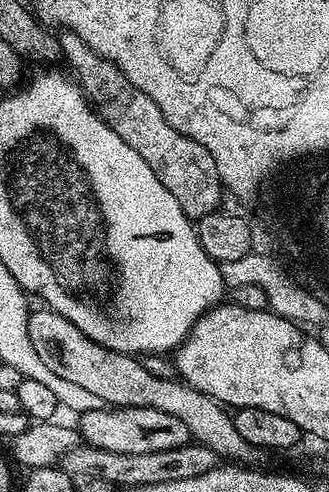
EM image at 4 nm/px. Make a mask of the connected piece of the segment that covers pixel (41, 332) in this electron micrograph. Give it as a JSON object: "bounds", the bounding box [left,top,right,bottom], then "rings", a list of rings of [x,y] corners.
{"bounds":[28,309,256,465],"rings":[[[34,309],[30,312],[28,337],[32,337],[36,357],[40,357],[40,361],[44,361],[48,369],[60,373],[60,377],[65,377],[67,381],[88,389],[88,393],[100,397],[103,405],[151,407],[160,409],[160,413],[177,417],[187,427],[193,442],[202,443],[225,460],[246,465],[251,462],[249,459],[256,455],[255,447],[248,445],[248,441],[240,437],[233,414],[223,404],[209,399],[204,393],[192,389],[177,378],[161,380],[160,377],[152,377],[152,374],[144,369],[141,358],[102,347],[96,341],[84,337],[84,333],[80,333],[80,329],[72,325],[72,321],[60,317],[60,313],[49,309],[41,310]]]}

